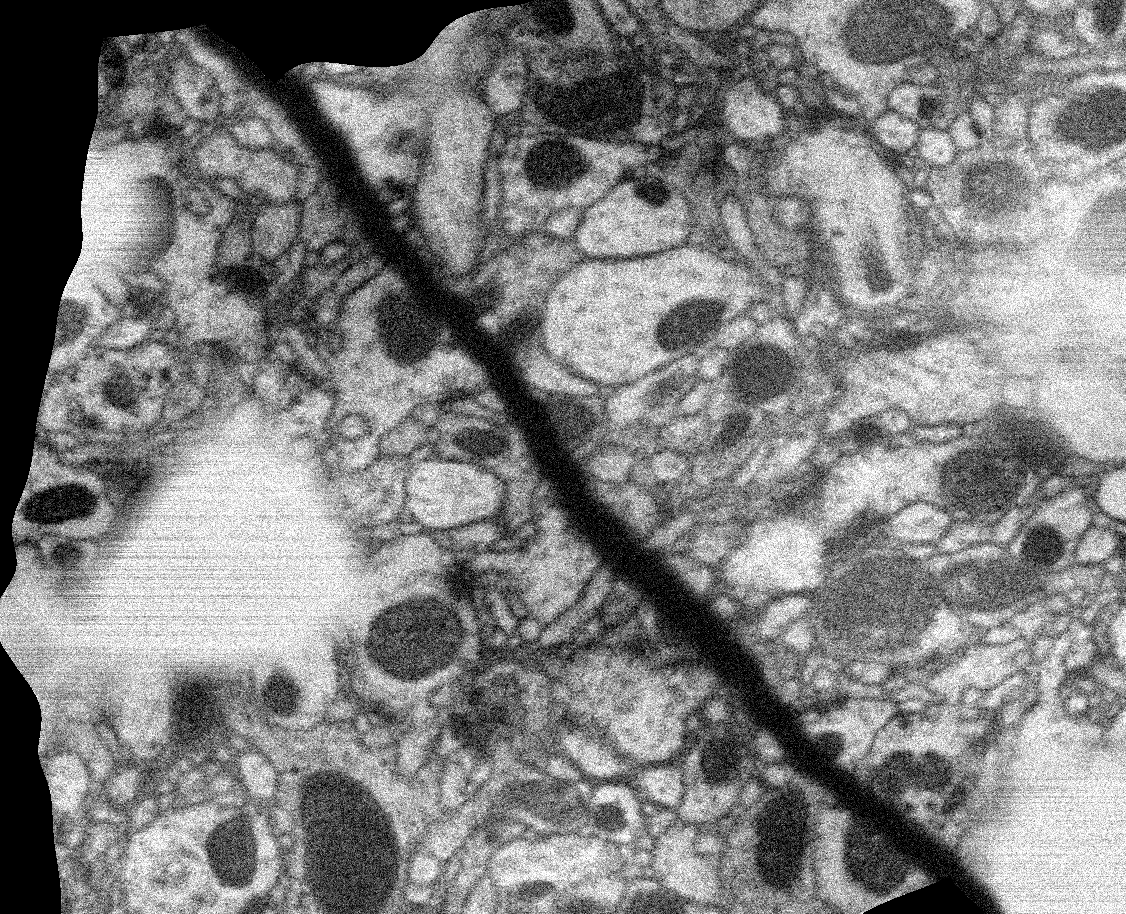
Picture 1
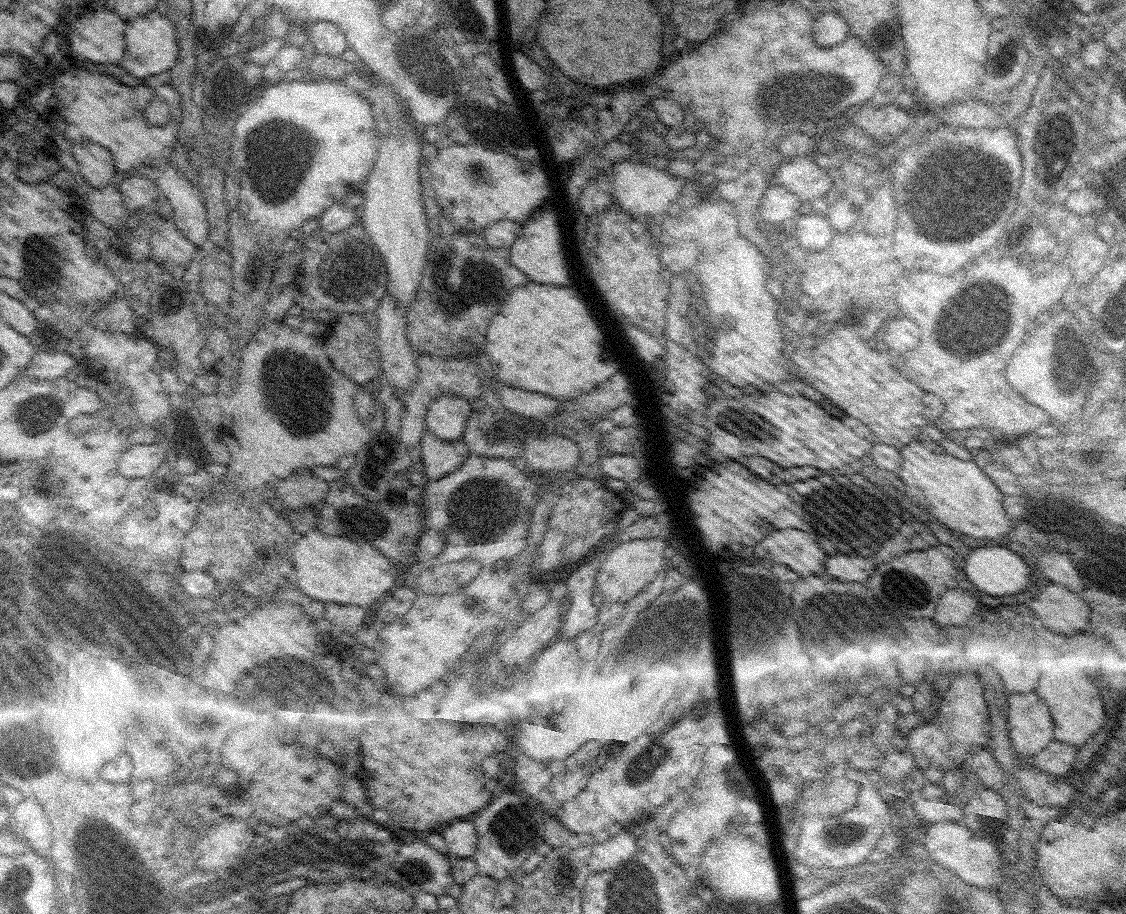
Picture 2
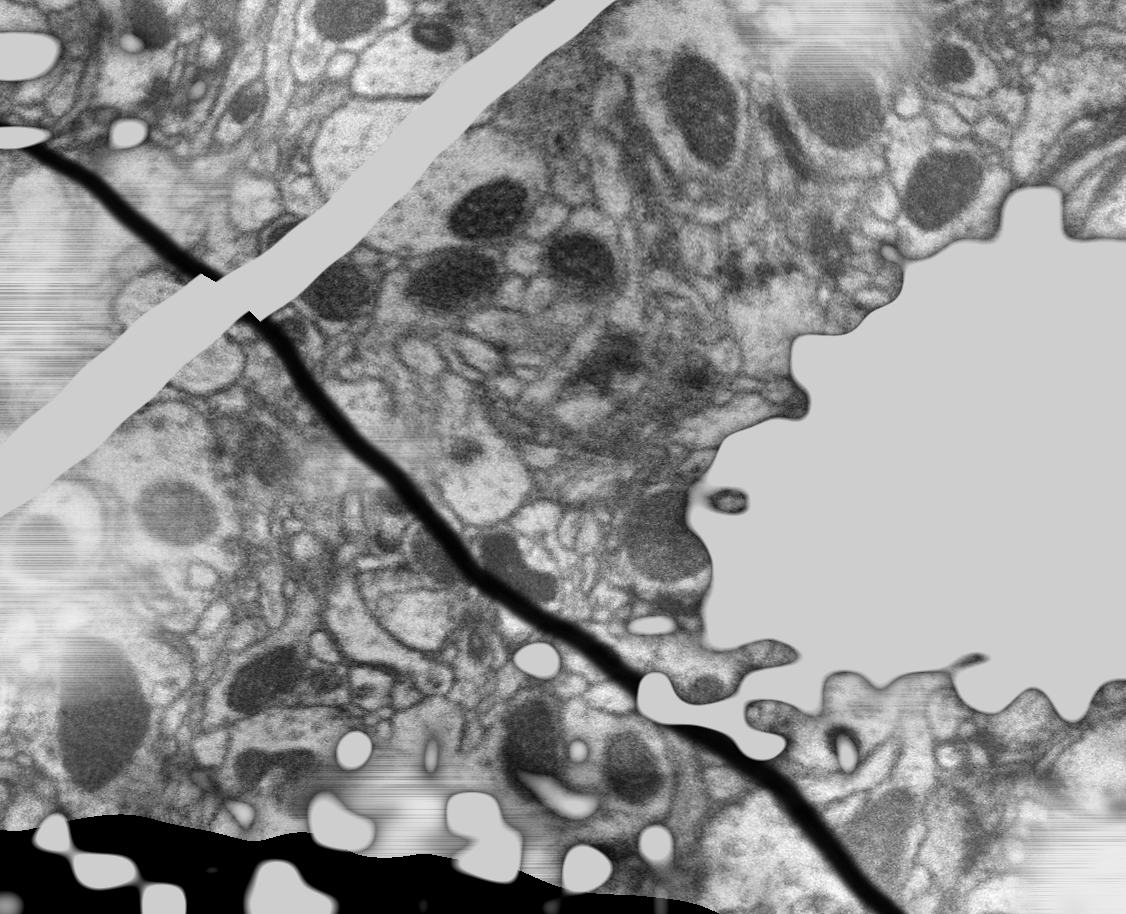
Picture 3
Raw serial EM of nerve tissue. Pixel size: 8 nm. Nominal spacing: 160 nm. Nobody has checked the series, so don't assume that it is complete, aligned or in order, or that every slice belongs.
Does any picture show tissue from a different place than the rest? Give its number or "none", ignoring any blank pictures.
none

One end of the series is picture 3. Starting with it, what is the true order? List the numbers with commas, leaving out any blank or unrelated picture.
3, 1, 2

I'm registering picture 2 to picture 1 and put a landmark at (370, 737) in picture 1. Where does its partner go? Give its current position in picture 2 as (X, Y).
(152, 794)

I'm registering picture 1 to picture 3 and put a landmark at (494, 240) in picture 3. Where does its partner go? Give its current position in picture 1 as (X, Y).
(690, 350)

